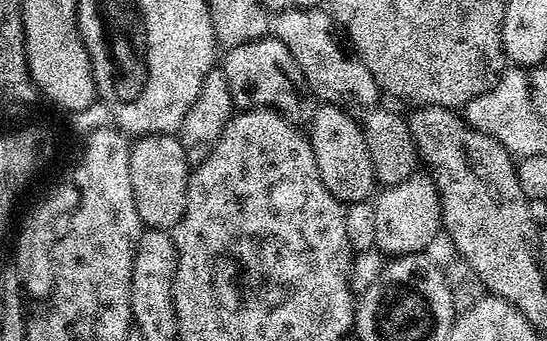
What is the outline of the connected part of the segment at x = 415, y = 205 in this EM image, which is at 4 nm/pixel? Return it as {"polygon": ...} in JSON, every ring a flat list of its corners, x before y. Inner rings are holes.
{"polygon":[[415,173,402,183,389,184,377,192,373,205,376,209,374,246,387,257,425,252,426,246,442,231,442,202,434,178,428,173]]}

